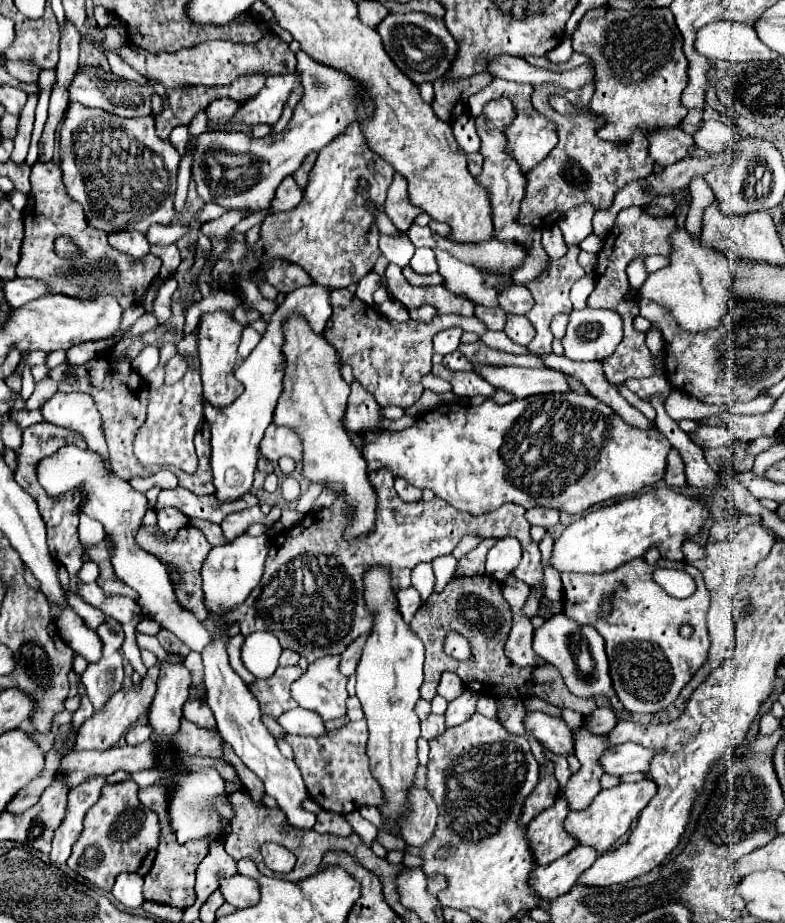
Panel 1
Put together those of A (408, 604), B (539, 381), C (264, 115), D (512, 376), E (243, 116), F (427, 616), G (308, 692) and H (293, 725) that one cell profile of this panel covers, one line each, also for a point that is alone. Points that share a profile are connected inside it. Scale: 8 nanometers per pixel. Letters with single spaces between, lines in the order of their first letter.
A
B D
C E
F
G
H

